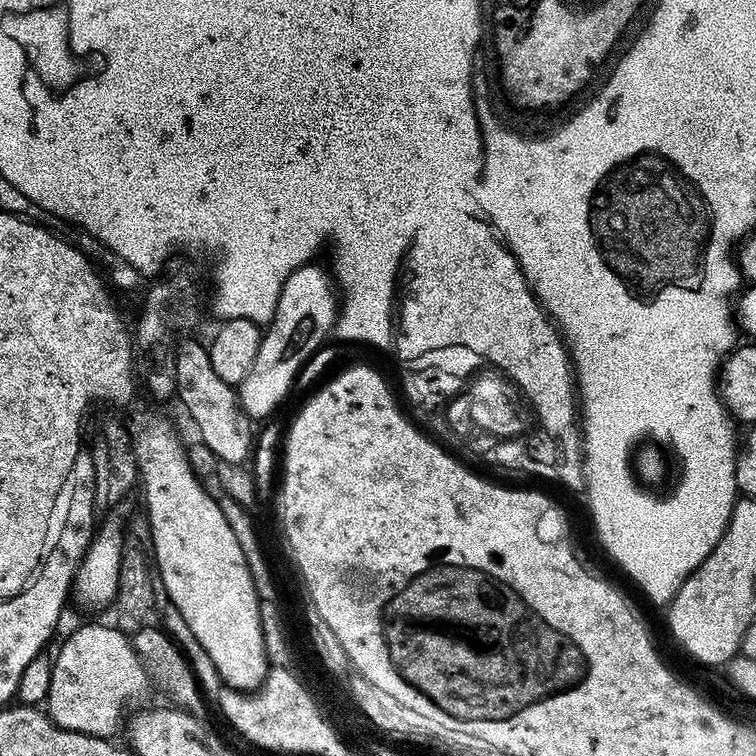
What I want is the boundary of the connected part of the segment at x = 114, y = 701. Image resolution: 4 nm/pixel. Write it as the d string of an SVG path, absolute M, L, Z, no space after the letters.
M81 623L80 627L75 628L75 630L68 635L63 641L64 645L56 652L56 665L53 666L52 677L48 680L48 705L46 705L46 711L48 717L50 717L60 728L81 732L87 736L102 736L105 738L115 737L115 732L118 731L119 728L121 731L122 725L125 723L126 714L124 716L124 711L126 711L131 704L138 703L139 700L147 694L148 688L150 689L148 674L140 661L140 655L135 652L135 647L132 644L131 639L129 639L125 633L121 632L119 628L113 626L111 623L108 624Z

